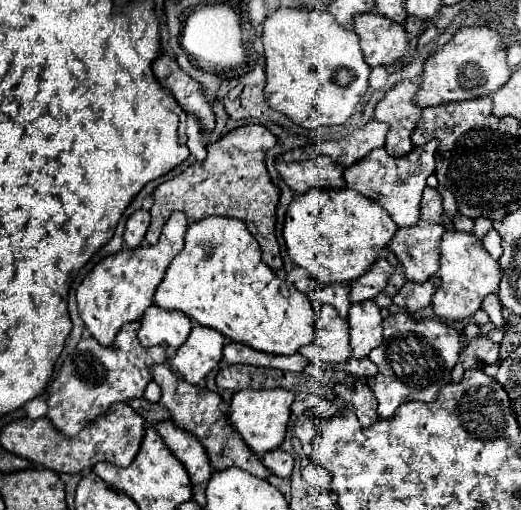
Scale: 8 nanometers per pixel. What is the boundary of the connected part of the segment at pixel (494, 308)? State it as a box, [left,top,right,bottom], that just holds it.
[482,294,504,328]

